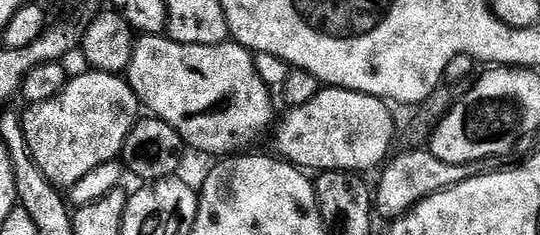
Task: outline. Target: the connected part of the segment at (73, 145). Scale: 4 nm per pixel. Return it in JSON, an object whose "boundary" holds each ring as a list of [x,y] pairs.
{"boundary":[[[95,71],[83,72],[77,77],[75,74],[69,80],[68,86],[56,97],[29,104],[22,113],[30,155],[42,175],[51,185],[57,187],[71,187],[96,167],[117,160],[120,157],[119,153],[125,152],[128,137],[137,128],[136,120],[140,117],[140,109],[142,110],[142,103],[136,97],[136,92],[123,76]]]}

